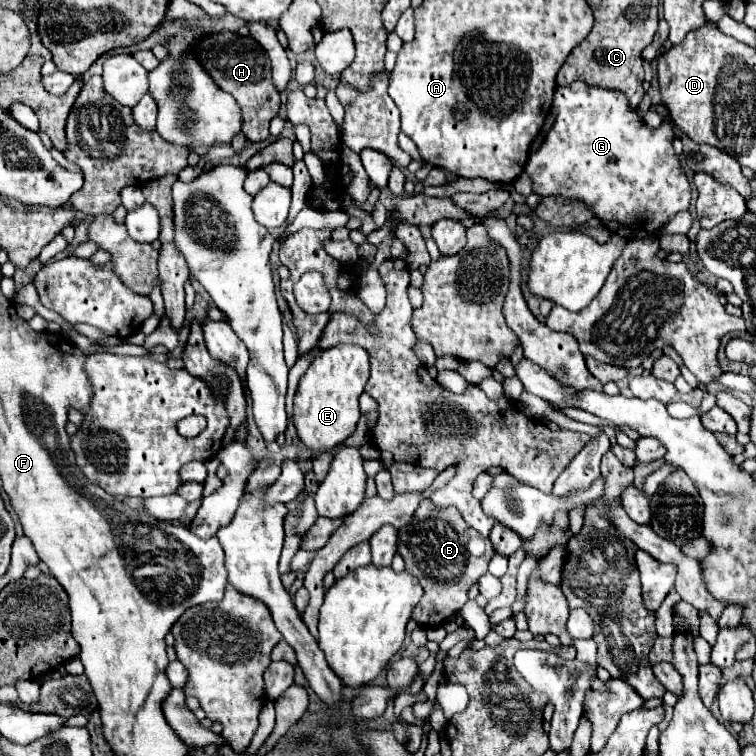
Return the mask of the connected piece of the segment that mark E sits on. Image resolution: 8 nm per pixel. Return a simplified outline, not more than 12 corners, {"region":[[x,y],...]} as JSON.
{"region":[[362,346],[322,350],[300,378],[294,426],[310,450],[342,444],[370,374]]}

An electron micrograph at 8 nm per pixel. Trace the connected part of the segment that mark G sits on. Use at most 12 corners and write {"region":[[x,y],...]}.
{"region":[[558,86],[528,158],[540,198],[652,238],[690,206],[672,126],[624,92]]}

